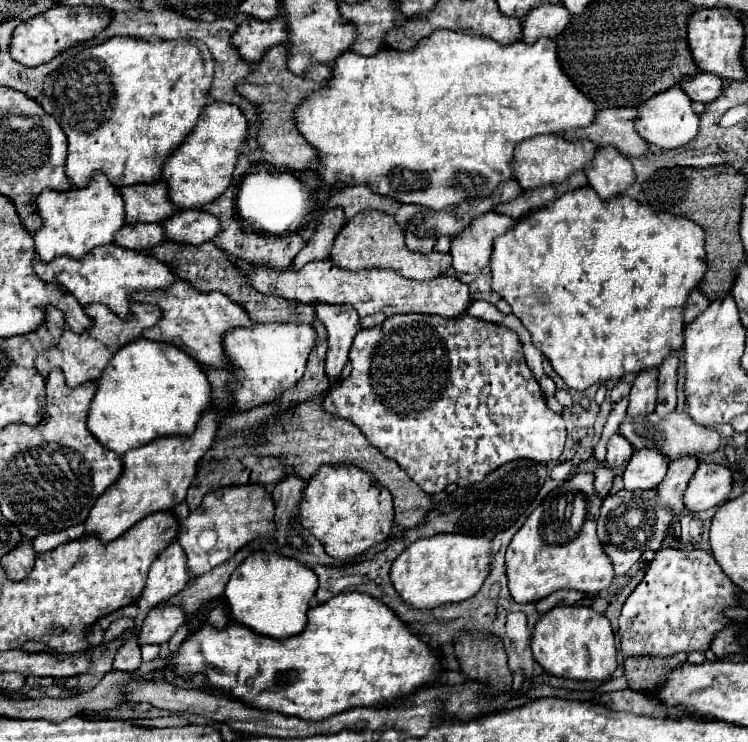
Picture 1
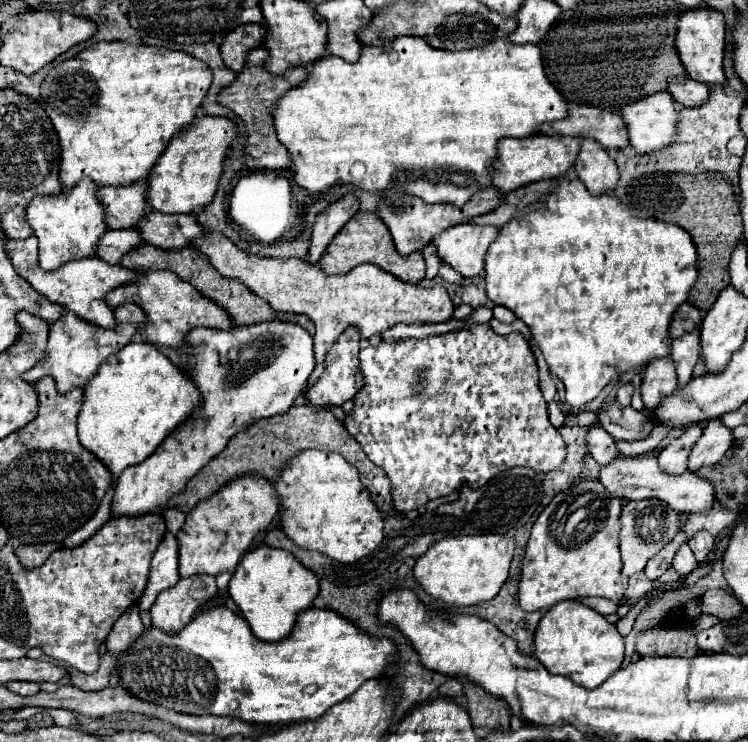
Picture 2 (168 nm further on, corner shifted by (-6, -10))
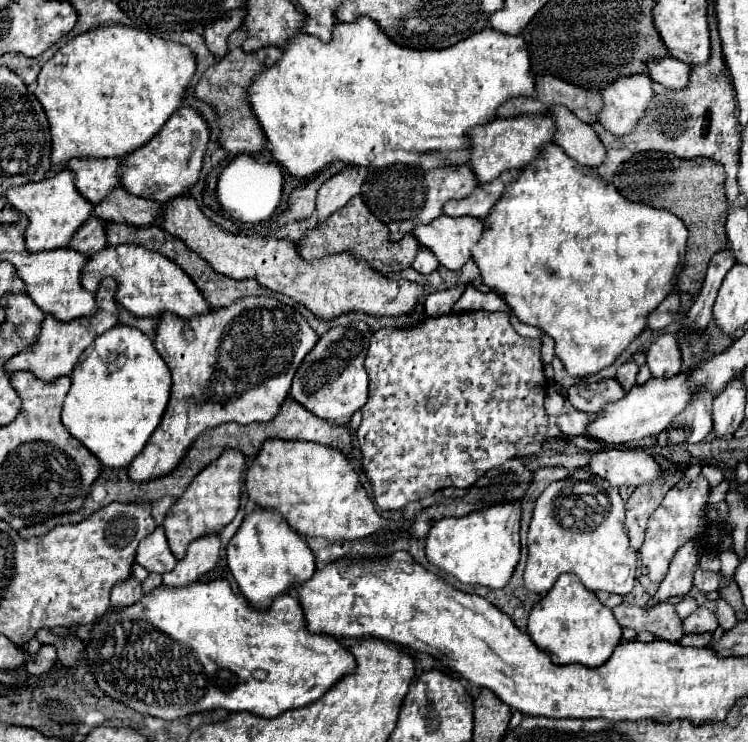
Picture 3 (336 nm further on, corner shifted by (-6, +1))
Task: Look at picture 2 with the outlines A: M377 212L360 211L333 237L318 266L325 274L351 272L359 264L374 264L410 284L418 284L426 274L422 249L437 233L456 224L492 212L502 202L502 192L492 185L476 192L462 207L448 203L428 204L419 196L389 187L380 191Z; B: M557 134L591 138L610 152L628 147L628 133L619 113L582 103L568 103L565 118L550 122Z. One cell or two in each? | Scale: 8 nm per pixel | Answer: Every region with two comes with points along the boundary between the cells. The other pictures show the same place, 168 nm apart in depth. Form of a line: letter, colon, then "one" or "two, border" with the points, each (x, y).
A: two, border (375, 213), (387, 228), (394, 247), (402, 255), (408, 255), (412, 251), (421, 251)
B: one

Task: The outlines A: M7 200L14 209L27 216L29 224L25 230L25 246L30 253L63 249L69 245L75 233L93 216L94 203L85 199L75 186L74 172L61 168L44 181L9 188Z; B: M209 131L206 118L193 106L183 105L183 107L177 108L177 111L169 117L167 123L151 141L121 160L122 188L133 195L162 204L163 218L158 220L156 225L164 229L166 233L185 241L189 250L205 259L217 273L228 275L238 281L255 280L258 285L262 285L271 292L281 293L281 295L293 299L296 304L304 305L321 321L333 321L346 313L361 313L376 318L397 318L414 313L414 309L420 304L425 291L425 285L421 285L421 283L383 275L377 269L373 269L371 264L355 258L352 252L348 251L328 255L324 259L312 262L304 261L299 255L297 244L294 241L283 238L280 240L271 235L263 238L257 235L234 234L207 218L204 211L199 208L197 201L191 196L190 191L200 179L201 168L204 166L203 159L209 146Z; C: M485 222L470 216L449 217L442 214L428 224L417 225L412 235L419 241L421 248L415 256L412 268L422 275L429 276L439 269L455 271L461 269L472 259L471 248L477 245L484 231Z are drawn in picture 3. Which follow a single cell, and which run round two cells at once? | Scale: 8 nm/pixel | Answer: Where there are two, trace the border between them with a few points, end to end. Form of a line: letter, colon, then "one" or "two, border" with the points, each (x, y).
A: one
B: two, border (189, 194), (176, 196), (162, 204)
C: two, border (421, 247), (427, 248), (433, 254), (441, 268)

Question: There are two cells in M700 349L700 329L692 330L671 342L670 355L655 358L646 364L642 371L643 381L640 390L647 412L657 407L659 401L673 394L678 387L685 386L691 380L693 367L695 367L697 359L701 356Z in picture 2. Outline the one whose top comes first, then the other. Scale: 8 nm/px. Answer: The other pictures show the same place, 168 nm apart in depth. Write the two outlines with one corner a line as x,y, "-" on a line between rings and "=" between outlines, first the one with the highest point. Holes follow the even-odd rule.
700,329
689,331
671,342
672,360
678,377
678,387
683,387
692,378
693,367
700,358
=
670,355
650,360
644,367
642,376
640,390
647,412
678,388
676,368

